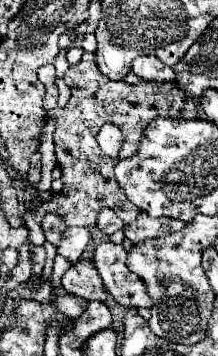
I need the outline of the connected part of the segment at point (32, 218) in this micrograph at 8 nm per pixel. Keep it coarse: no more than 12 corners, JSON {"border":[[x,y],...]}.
{"border":[[63,151],[63,195],[22,219],[42,246],[42,219],[93,225],[111,209],[123,223],[139,215],[117,189],[117,157]]}

